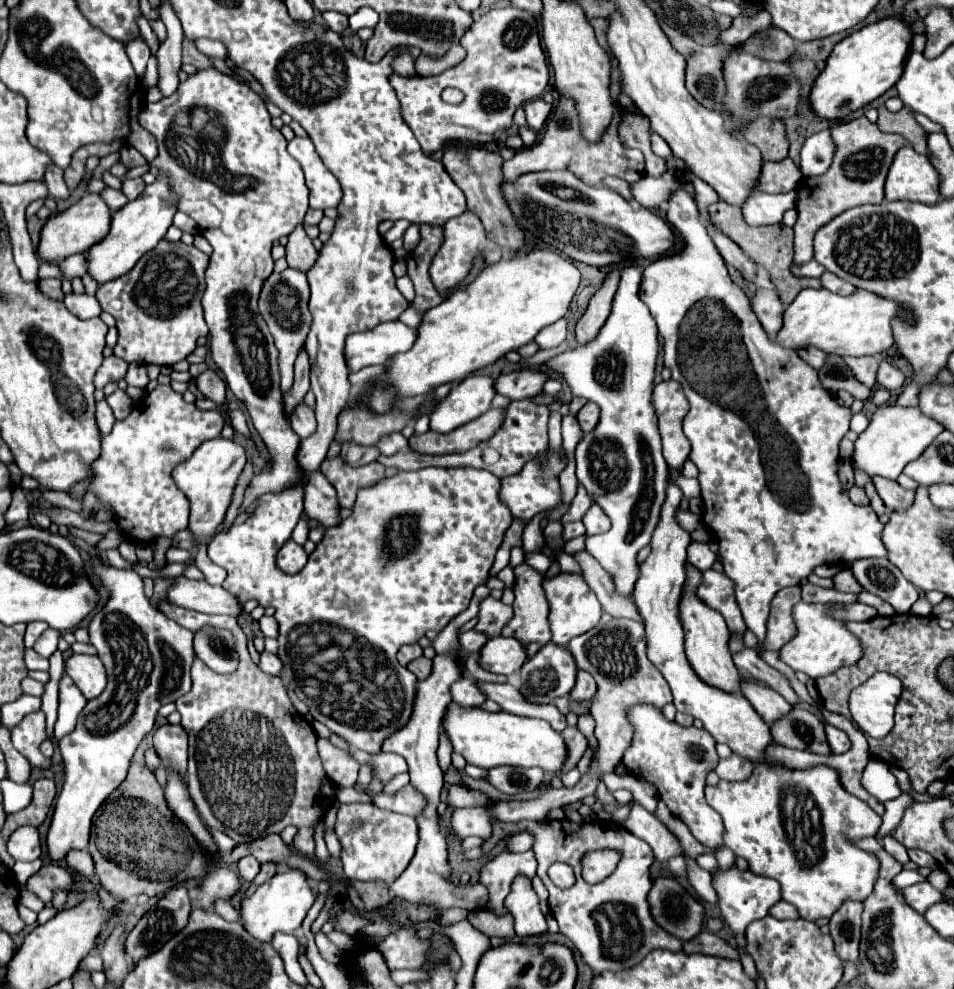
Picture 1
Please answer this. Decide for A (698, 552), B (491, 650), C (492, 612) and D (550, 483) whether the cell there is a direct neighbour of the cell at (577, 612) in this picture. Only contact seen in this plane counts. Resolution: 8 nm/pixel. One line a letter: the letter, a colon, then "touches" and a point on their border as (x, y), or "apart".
A: apart
B: apart
C: apart
D: apart

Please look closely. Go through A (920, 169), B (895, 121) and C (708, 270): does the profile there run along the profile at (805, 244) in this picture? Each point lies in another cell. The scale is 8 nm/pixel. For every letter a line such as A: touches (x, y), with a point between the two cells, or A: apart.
A: touches (888, 169)
B: touches (892, 132)
C: apart

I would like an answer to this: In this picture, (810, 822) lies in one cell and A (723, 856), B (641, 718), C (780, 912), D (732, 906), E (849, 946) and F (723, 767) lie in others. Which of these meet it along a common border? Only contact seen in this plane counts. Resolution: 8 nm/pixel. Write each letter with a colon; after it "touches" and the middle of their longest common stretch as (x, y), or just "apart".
A: touches (730, 849)
B: touches (717, 812)
C: touches (793, 906)
D: touches (771, 878)
E: touches (843, 902)
F: touches (740, 780)

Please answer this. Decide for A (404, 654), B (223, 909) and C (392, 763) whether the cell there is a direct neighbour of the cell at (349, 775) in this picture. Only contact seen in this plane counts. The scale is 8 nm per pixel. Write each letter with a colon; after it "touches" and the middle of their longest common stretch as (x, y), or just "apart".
A: apart
B: apart
C: touches (354, 759)

